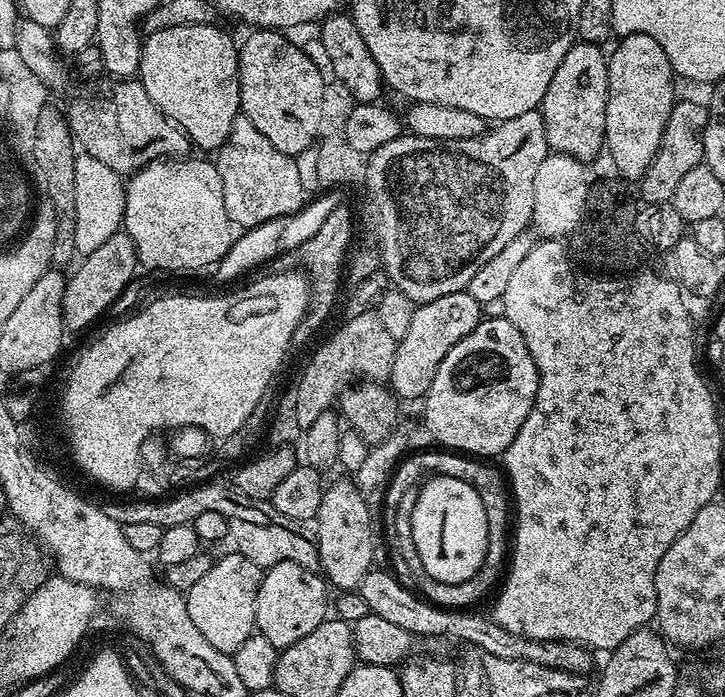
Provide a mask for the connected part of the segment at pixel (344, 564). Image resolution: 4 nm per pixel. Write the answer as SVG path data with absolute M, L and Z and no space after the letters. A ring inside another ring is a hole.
M336 480L333 484L331 481L325 487L322 506L314 521L314 539L320 547L322 572L327 583L336 590L359 589L365 574L374 566L372 559L376 556L376 528L372 525L369 497L348 480Z

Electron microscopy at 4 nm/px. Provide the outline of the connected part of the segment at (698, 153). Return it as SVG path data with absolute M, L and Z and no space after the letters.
M677 99L670 110L670 118L666 118L666 130L662 132L662 142L648 170L638 181L639 199L644 204L667 204L672 199L674 190L682 182L685 174L690 174L694 166L704 159L704 135L708 125L708 109L696 100Z

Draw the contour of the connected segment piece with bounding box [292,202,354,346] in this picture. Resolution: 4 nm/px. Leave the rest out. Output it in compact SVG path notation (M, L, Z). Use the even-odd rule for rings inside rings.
M344 202L338 205L336 210L331 211L326 222L322 223L322 227L318 229L318 232L312 238L307 239L306 242L302 242L294 251L294 257L301 264L297 265L310 277L310 307L302 318L302 322L298 322L298 330L294 330L293 345L299 346L299 344L306 343L327 322L328 315L331 314L332 307L336 304L336 295L340 292L340 282L342 284L342 273L345 271L346 261L354 244L354 240L352 242L352 214L354 218L354 212L353 209L351 212L348 206Z

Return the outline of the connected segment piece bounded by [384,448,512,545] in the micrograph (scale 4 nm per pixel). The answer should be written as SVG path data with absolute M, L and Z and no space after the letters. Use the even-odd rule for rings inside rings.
M440 448L435 450L436 452L422 452L414 456L409 455L396 467L384 490L387 511L396 511L400 504L404 503L404 496L407 496L410 491L419 492L423 487L424 480L429 479L432 475L446 475L458 478L460 481L466 481L474 486L475 489L480 490L482 504L486 506L488 535L495 545L496 543L502 543L507 532L509 535L509 518L512 514L512 500L505 475L498 468L496 470L494 467L486 465L489 463L481 459L452 450ZM507 518L508 524L506 522Z

